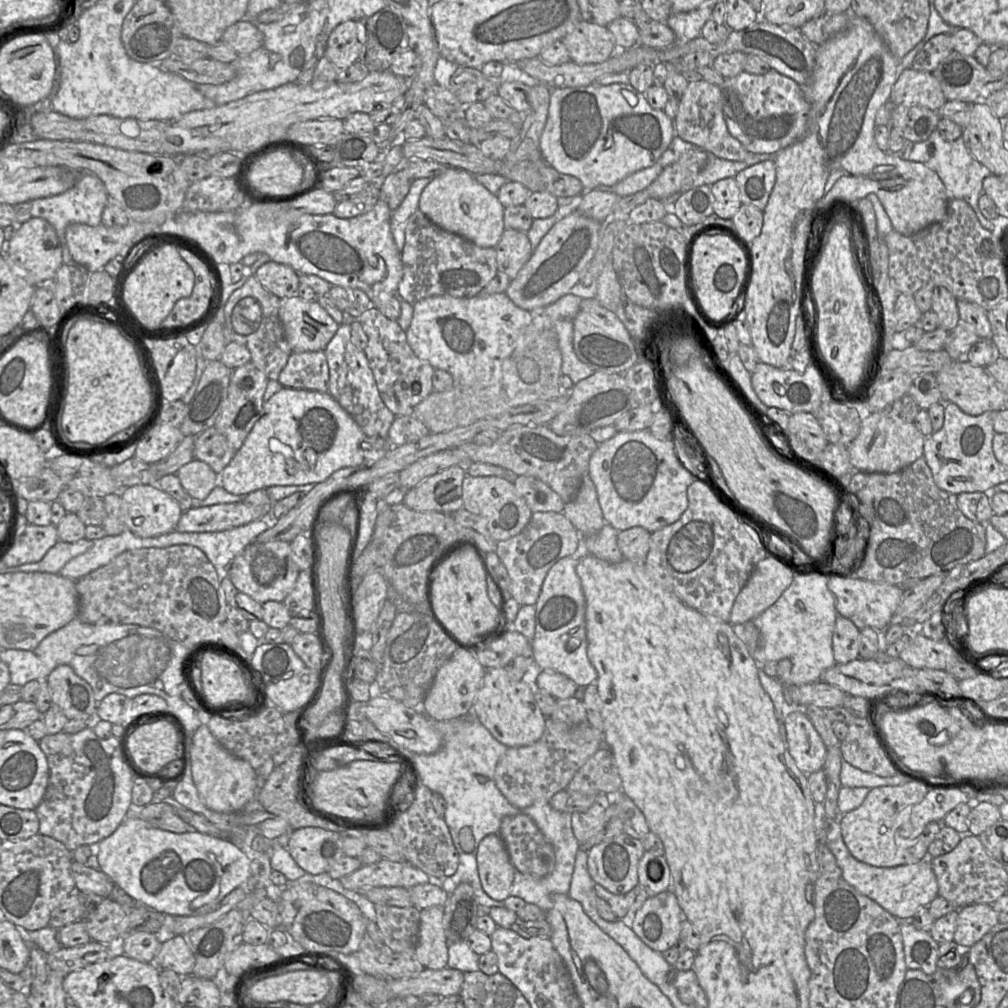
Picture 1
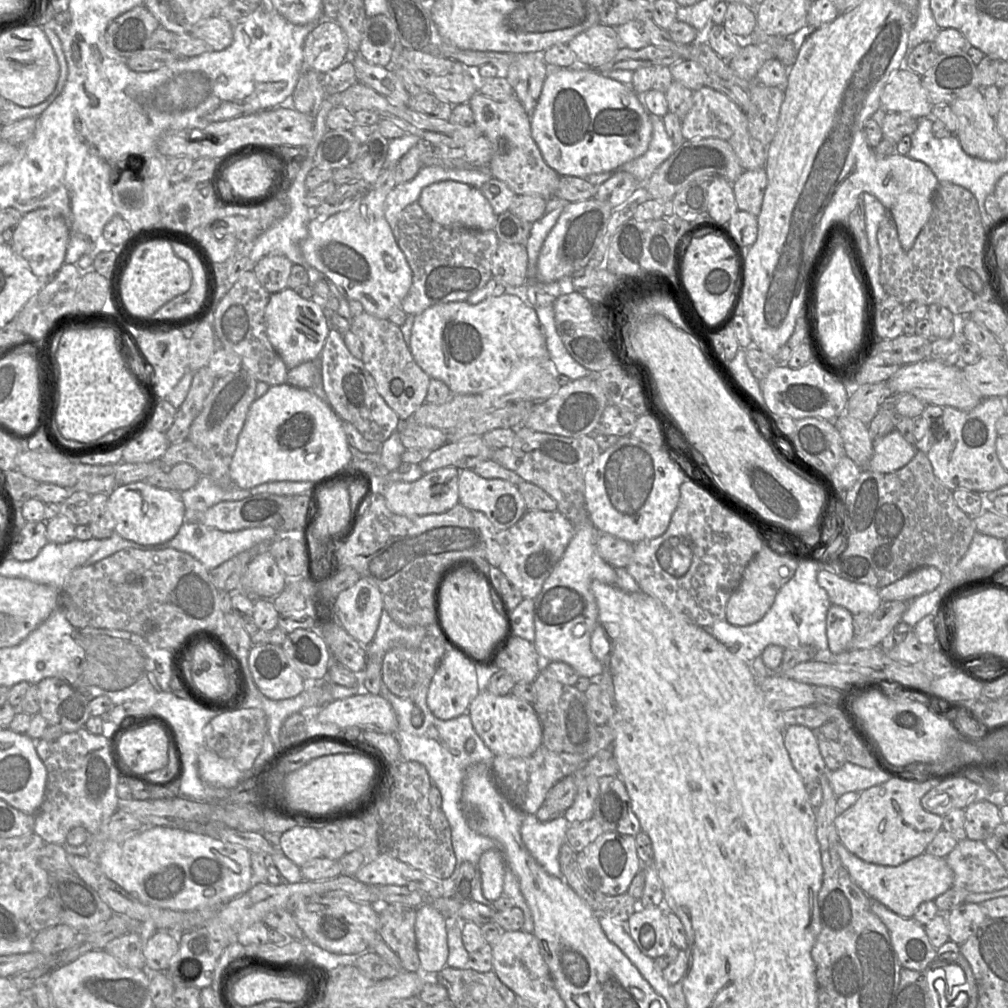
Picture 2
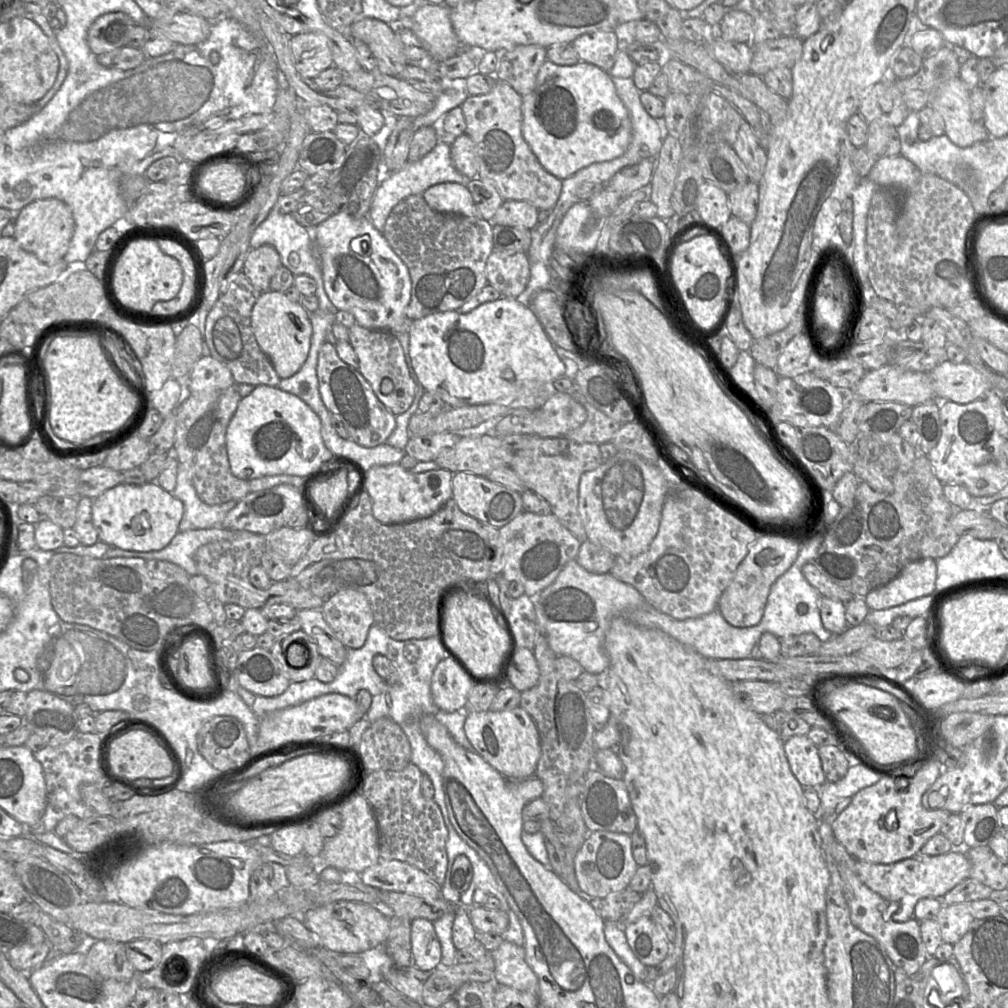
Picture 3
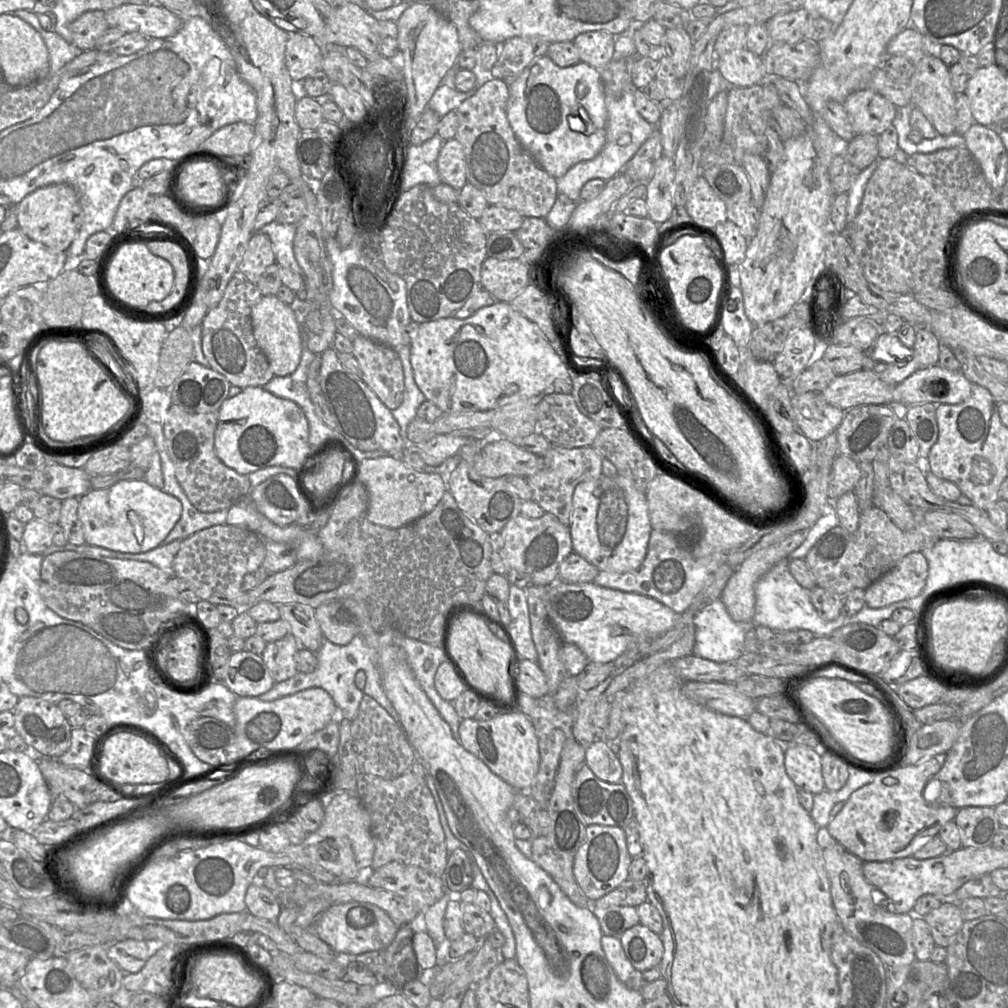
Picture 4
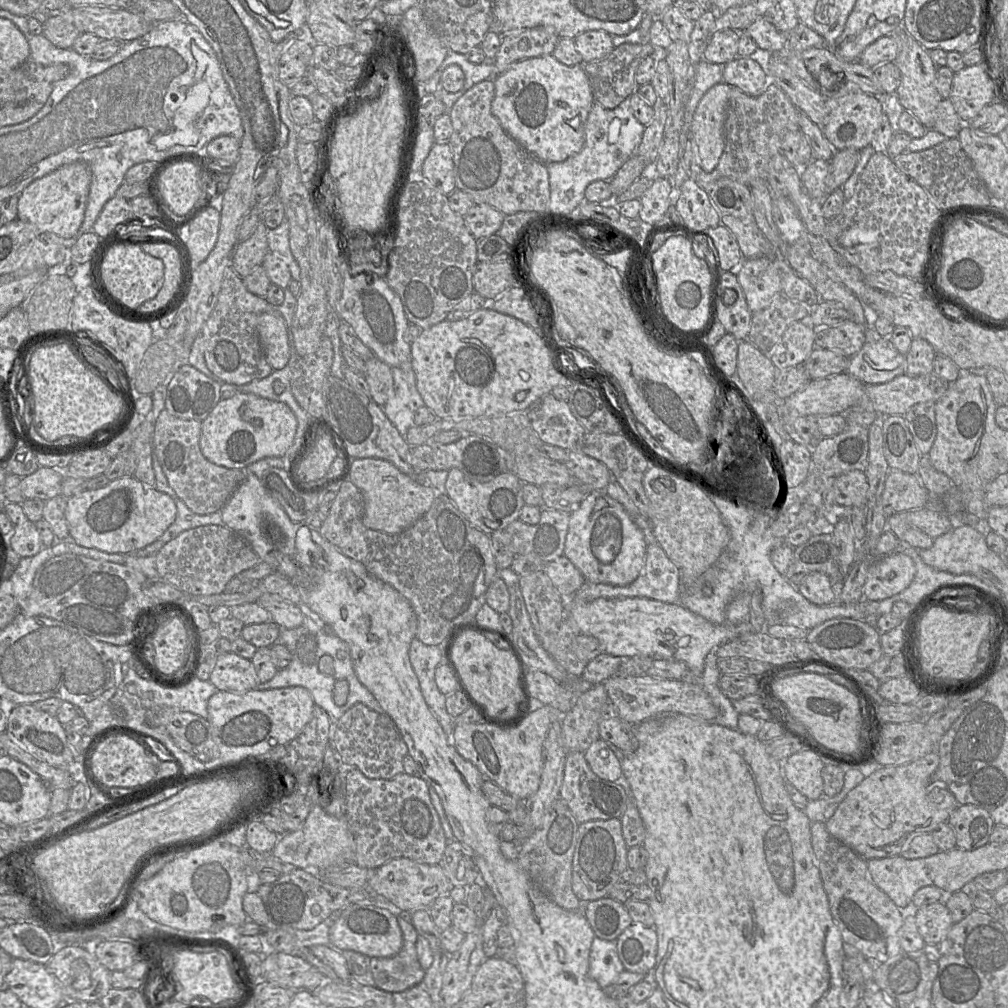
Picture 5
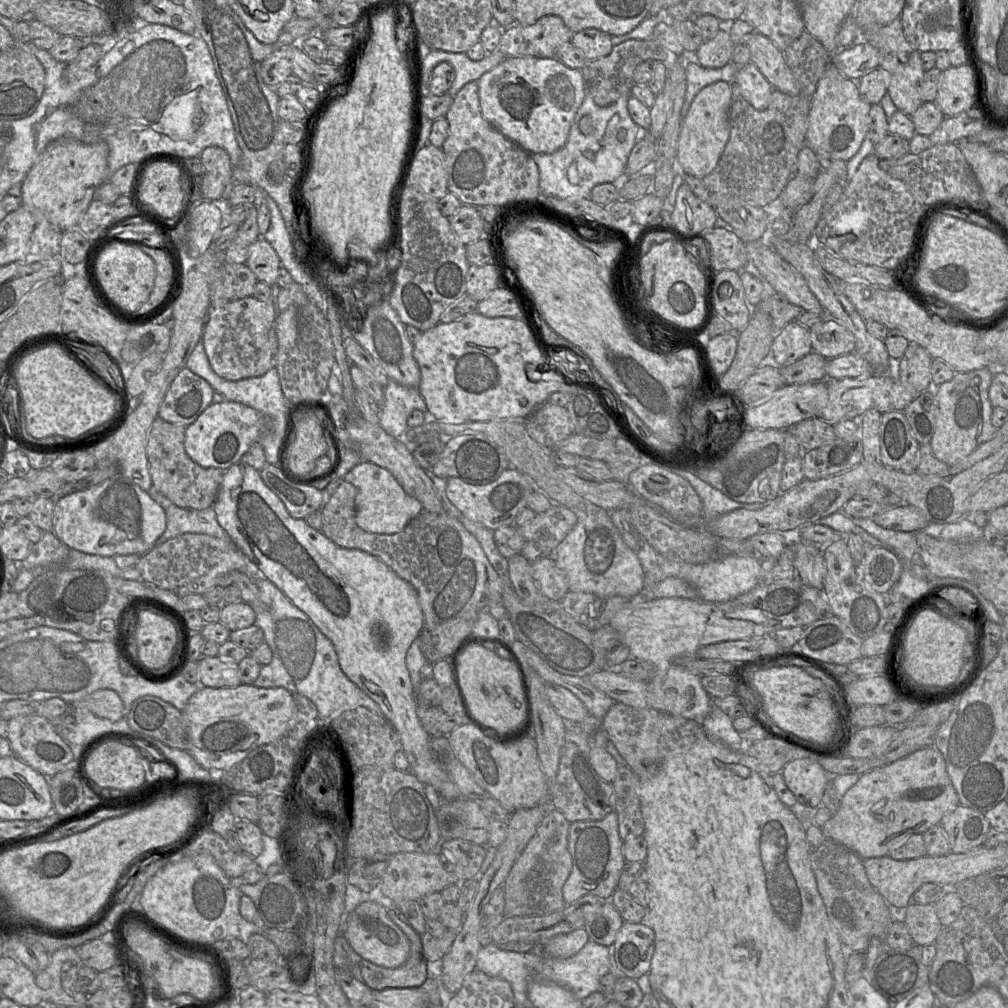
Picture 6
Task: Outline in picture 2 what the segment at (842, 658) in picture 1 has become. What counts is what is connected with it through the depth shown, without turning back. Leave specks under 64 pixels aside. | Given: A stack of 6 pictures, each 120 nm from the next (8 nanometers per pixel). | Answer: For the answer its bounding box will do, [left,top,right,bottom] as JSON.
[826,605,854,654]

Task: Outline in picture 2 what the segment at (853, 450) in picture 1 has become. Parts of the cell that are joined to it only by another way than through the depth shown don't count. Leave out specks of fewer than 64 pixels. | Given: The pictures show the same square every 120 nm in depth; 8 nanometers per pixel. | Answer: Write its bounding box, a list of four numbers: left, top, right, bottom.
[865,429,917,473]

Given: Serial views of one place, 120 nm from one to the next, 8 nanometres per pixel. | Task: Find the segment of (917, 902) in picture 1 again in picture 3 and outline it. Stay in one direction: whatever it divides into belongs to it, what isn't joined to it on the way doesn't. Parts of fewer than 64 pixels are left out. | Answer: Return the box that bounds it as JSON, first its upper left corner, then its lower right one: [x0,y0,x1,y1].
[856,849,971,922]

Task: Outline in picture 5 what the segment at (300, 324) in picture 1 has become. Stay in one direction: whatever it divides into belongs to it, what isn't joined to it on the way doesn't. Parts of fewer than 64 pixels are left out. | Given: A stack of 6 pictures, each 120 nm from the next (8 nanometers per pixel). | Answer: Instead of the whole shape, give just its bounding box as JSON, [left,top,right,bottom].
[258,309,290,370]

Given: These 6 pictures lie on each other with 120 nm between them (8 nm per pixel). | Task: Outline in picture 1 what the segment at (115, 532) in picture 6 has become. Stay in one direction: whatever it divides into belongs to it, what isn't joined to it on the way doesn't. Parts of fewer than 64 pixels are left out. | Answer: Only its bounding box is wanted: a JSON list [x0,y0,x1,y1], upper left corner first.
[117,484,183,537]

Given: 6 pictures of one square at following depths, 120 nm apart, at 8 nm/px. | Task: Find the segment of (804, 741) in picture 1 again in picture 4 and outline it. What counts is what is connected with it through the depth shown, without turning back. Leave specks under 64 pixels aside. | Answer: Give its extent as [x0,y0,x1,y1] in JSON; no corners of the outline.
[783,745,825,794]

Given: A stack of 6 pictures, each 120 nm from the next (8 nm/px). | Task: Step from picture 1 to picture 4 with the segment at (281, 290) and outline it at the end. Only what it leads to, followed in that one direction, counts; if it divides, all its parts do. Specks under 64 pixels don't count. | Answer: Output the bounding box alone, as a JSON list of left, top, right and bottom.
[238,232,276,285]

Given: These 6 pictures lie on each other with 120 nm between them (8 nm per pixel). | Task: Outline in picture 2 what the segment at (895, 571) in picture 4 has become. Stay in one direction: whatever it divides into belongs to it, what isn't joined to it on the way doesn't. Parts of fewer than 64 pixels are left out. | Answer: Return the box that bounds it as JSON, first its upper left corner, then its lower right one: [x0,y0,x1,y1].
[878,566,942,601]

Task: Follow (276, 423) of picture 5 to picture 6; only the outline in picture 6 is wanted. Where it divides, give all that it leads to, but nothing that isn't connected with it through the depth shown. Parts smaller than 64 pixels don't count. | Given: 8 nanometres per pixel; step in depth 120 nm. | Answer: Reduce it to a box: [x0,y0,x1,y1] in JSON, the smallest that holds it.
[184,401,262,470]

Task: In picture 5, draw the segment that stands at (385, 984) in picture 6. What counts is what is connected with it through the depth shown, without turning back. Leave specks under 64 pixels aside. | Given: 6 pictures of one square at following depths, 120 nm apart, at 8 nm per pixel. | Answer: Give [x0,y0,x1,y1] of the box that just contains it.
[370,916,426,993]

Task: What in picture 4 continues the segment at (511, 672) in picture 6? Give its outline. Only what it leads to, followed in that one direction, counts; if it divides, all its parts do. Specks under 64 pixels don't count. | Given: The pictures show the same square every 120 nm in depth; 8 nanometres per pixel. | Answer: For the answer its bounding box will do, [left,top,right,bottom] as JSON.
[448,613,515,708]

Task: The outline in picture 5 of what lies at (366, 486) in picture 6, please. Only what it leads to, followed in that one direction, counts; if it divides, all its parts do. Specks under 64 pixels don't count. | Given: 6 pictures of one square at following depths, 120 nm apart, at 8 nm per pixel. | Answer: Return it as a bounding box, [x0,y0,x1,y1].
[345,458,436,534]

